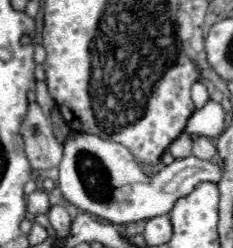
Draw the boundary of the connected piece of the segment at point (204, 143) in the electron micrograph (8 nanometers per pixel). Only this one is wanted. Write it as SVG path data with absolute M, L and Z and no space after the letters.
M194 137L192 139L192 153L198 159L212 159L216 155L216 145L212 143L210 137Z

